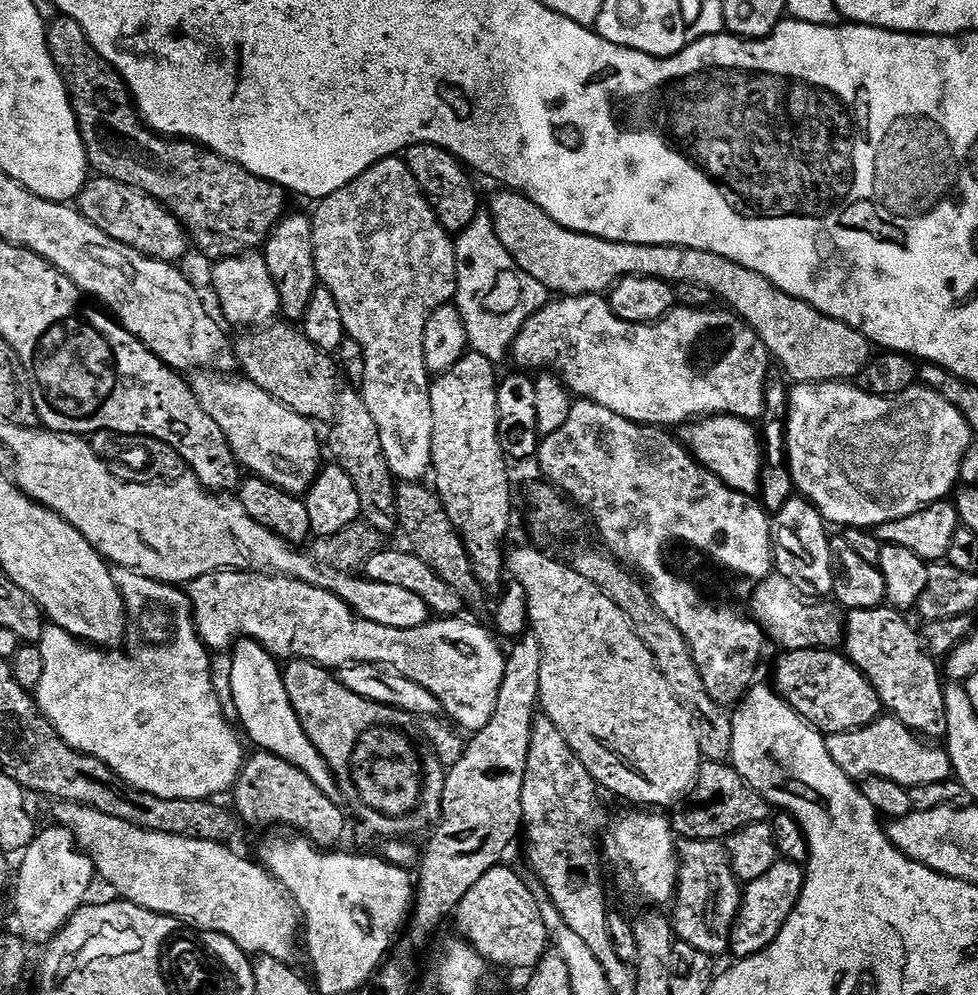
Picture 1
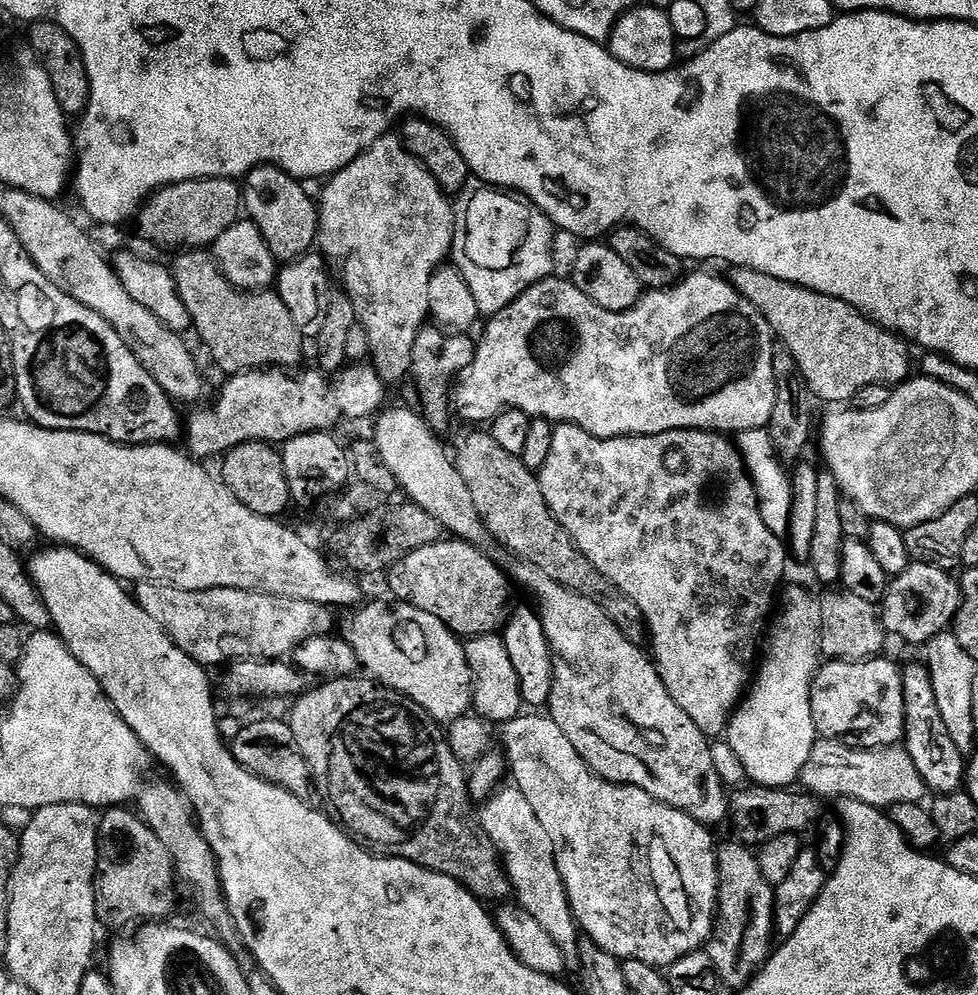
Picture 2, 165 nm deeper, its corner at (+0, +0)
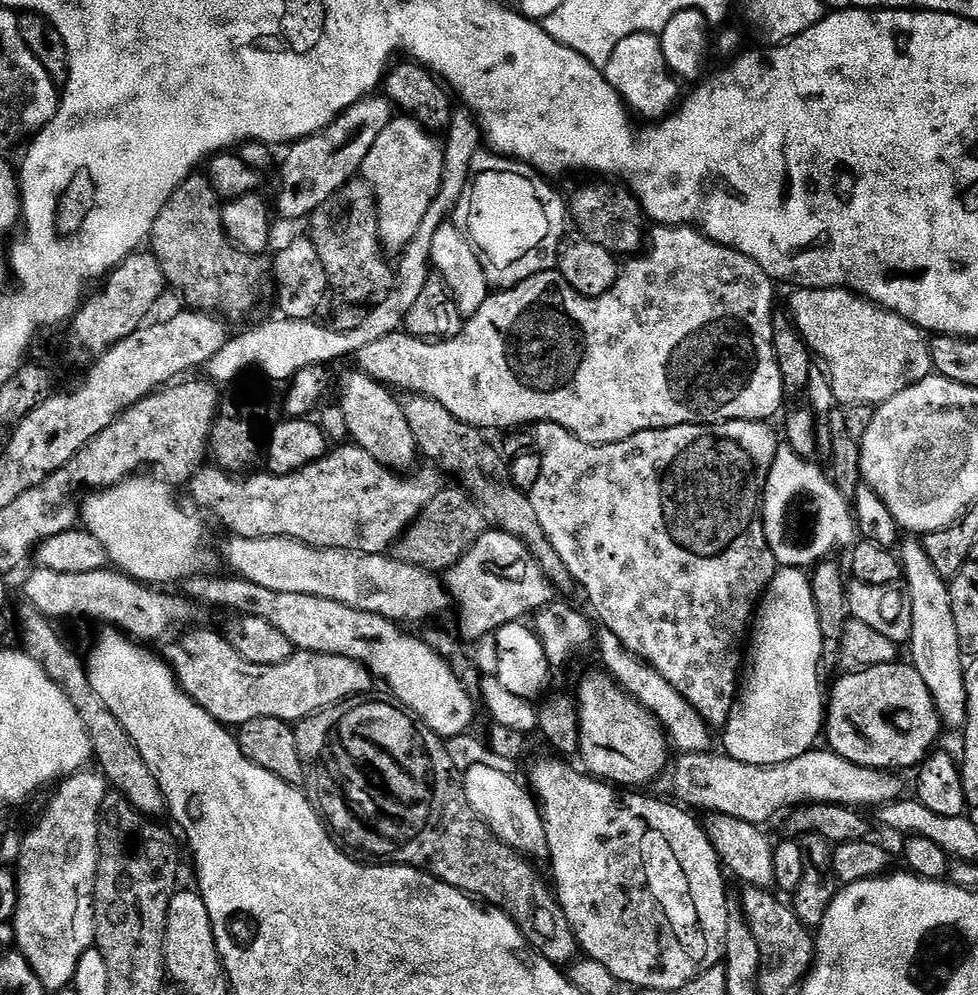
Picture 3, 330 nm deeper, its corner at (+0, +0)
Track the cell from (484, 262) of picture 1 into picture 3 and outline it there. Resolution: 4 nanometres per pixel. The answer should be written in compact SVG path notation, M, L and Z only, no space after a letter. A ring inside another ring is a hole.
M484 150L479 153L478 168L466 196L466 235L480 257L489 285L496 290L512 288L534 274L555 269L565 239L564 223L570 220L565 197L560 197L535 168L519 160Z

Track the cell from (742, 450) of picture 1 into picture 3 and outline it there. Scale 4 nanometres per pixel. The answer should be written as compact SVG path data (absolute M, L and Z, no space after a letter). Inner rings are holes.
M780 446L770 466L764 491L764 533L777 565L782 568L811 569L829 559L836 547L847 549L858 536L850 500L839 493L825 469L824 473L812 463L816 462L794 454L790 447Z

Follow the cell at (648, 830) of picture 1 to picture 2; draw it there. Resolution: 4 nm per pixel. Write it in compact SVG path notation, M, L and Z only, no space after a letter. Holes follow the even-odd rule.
M521 714L515 716L514 719L508 720L502 725L498 736L499 739L500 736L504 739L502 748L506 753L506 768L510 773L510 780L512 776L511 783L526 796L531 809L538 814L538 819L542 822L543 828L553 839L558 872L565 884L565 892L568 895L568 902L572 907L573 916L579 924L579 931L587 939L592 940L602 950L606 950L621 962L637 960L638 962L648 963L651 967L659 970L667 969L668 965L678 962L678 958L682 958L686 954L701 951L707 945L709 936L712 935L712 926L716 918L716 894L718 892L717 845L712 844L712 836L708 833L711 831L694 818L690 818L690 814L650 798L650 794L646 794L646 790L635 788L629 784L611 784L610 781L603 780L601 776L596 775L588 767L588 763L578 754L578 750L574 750L570 738L566 738L566 734L562 734L562 726L558 726L558 722L554 722L551 715L543 715L527 716L527 714Z

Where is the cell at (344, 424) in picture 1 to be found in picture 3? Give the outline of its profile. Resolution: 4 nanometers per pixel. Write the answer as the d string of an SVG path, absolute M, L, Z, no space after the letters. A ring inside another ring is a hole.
M363 178L349 180L333 194L310 217L312 232L310 238L314 242L314 250L318 250L318 258L326 270L328 287L331 295L341 296L343 303L348 306L371 306L380 304L390 294L396 285L396 274L393 265L388 265L389 257L386 255L380 243L380 227L378 226L378 210L376 208L376 196L372 187Z

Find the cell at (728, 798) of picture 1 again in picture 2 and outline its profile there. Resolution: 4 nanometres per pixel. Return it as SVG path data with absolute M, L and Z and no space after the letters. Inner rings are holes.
M752 786L749 789L749 792L737 791L730 800L730 824L736 827L735 839L739 843L763 846L782 834L800 836L807 828L815 829L825 819L823 818L825 801L807 790L796 792L797 790L786 788L759 786Z

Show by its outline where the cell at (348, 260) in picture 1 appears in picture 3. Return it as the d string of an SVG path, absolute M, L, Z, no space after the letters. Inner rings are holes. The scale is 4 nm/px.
M408 117L394 118L366 154L366 162L362 169L362 178L372 187L376 196L378 210L378 226L380 227L380 243L388 254L399 254L414 238L426 210L430 210L430 202L434 202L434 194L438 194L438 186L442 184L444 173L444 150L431 133L424 131Z

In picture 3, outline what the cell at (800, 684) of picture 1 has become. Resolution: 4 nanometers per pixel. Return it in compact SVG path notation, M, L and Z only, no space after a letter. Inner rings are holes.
M897 662L895 664L879 664L878 666L870 666L869 668L861 668L859 670L848 670L843 673L845 676L833 686L832 692L826 696L826 740L828 736L827 747L831 751L836 752L842 758L846 758L850 762L854 762L863 768L883 768L885 770L900 770L896 768L912 768L924 763L924 759L928 753L937 747L936 739L942 733L942 725L940 715L934 706L934 698L930 694L930 690L926 686L926 682L922 682L922 674L918 674L918 670L912 667L908 662Z

